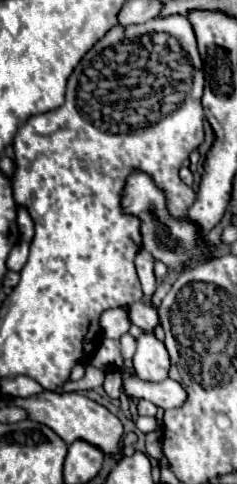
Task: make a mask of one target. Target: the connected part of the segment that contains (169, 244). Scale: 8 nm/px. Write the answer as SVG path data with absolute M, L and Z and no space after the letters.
M135 169L127 175L123 191L121 191L121 209L129 211L129 215L133 215L141 221L143 249L149 251L153 255L153 259L165 263L169 267L169 271L181 273L183 269L189 269L189 267L209 261L213 257L215 247L207 243L207 239L201 235L199 227L191 219L173 217L167 211L167 197L165 197L163 189L159 189L145 171Z

